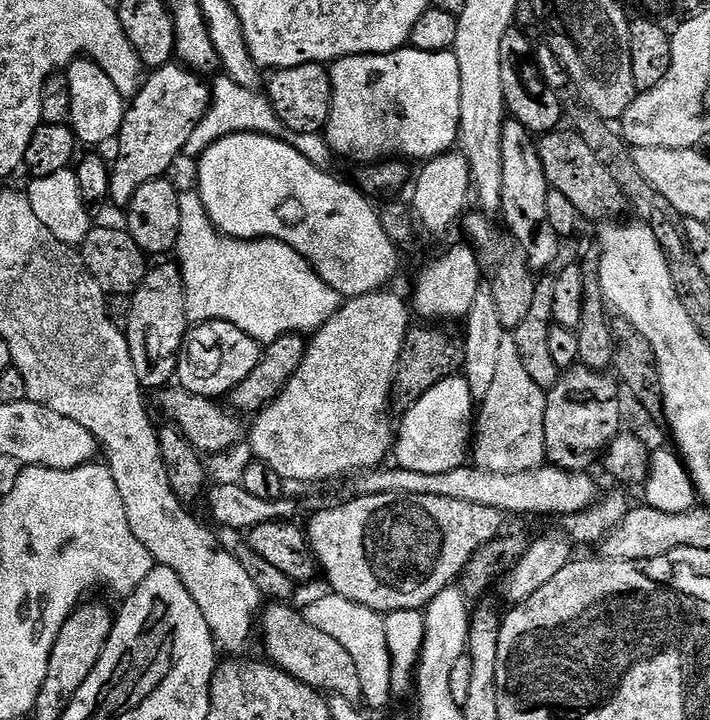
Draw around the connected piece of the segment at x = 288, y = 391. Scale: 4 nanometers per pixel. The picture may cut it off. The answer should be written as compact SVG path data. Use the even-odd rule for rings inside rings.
M392 290L345 299L334 318L311 333L306 354L279 398L251 421L246 440L249 445L252 443L252 452L256 455L253 457L278 470L286 482L297 480L300 484L316 484L319 480L332 480L347 472L363 474L379 469L387 461L384 460L387 456L389 459L394 448L394 424L388 421L390 397L410 327L410 304L398 293L388 291Z

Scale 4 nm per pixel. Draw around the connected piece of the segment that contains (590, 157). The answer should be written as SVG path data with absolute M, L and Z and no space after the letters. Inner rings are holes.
M557 130L541 135L538 140L542 170L551 191L563 194L574 210L580 212L585 221L600 220L608 222L620 218L626 211L626 201L618 184L610 178L609 171L598 162L598 157L576 131Z

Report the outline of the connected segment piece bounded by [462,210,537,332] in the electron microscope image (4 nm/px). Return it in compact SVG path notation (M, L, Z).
M480 210L469 211L463 217L464 232L468 235L467 243L476 249L480 263L485 269L492 271L492 281L490 287L497 303L498 316L502 321L505 331L513 332L522 324L527 317L527 312L531 309L534 302L534 290L536 289L537 277L531 268L524 262L523 256L519 251L514 250L513 245L506 239L505 233L496 229L496 224L491 215L485 214Z

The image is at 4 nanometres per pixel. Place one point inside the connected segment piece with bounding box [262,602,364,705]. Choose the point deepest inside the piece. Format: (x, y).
(310, 656)

